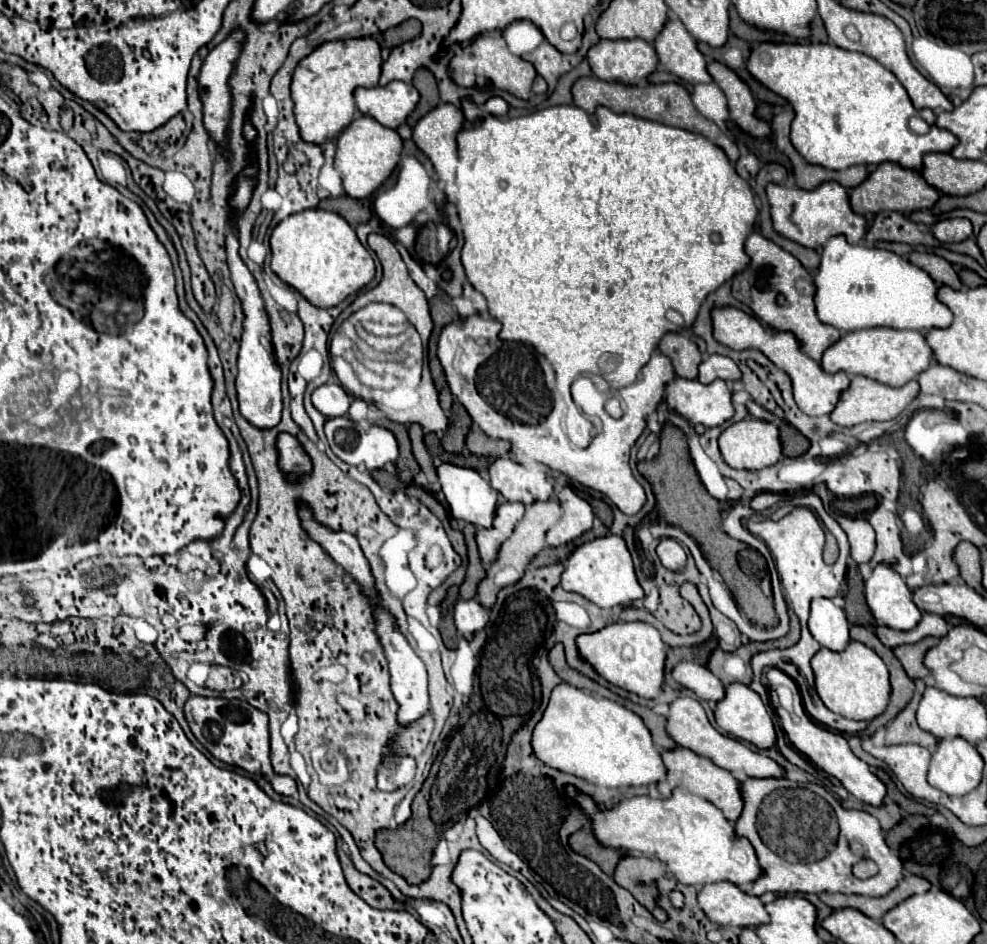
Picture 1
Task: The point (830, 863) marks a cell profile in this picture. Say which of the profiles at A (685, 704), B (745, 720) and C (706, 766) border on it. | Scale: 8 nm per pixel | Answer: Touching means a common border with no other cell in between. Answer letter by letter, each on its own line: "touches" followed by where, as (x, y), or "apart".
A: touches (763, 777)
B: apart
C: touches (741, 801)

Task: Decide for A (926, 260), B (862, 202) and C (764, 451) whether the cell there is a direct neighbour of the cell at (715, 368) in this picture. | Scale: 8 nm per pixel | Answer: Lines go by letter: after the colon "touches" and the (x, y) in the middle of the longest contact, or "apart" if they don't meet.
A: apart
B: apart
C: apart

